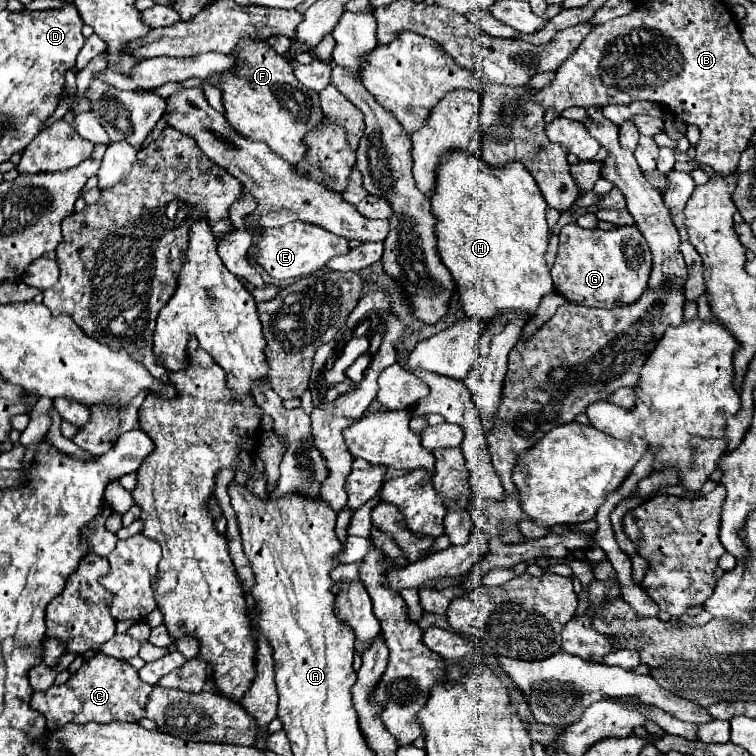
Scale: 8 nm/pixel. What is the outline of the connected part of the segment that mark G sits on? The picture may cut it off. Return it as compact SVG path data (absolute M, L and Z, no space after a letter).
M567 224L559 232L559 252L551 268L555 290L571 304L613 309L639 300L651 274L651 250L635 226L613 230L585 230Z

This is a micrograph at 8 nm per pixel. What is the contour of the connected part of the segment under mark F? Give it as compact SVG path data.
M243 40L233 54L239 58L233 72L223 74L221 92L225 104L225 118L237 134L253 142L265 142L275 154L279 154L291 166L305 160L307 144L305 136L323 124L323 110L319 92L307 90L293 74L291 62L275 54L265 42Z

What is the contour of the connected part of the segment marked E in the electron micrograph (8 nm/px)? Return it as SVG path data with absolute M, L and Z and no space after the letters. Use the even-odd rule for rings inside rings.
M291 222L281 228L263 228L259 232L255 260L261 264L275 280L289 280L305 274L313 274L323 270L333 256L341 256L349 252L349 240L337 234L323 230L311 222Z

